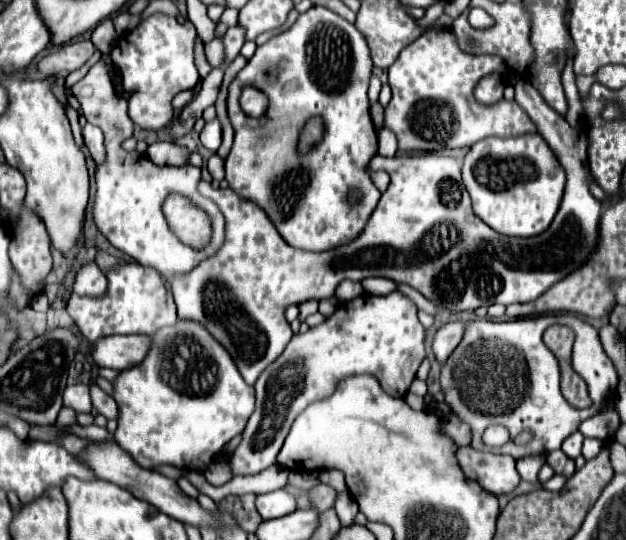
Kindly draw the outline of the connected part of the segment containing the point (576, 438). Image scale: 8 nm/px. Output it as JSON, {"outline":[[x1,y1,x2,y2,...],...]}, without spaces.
{"outline":[[574,432,570,438,566,438,566,442,562,444,562,450,570,458,578,458,582,454,582,442,584,442,584,436,580,432]]}

